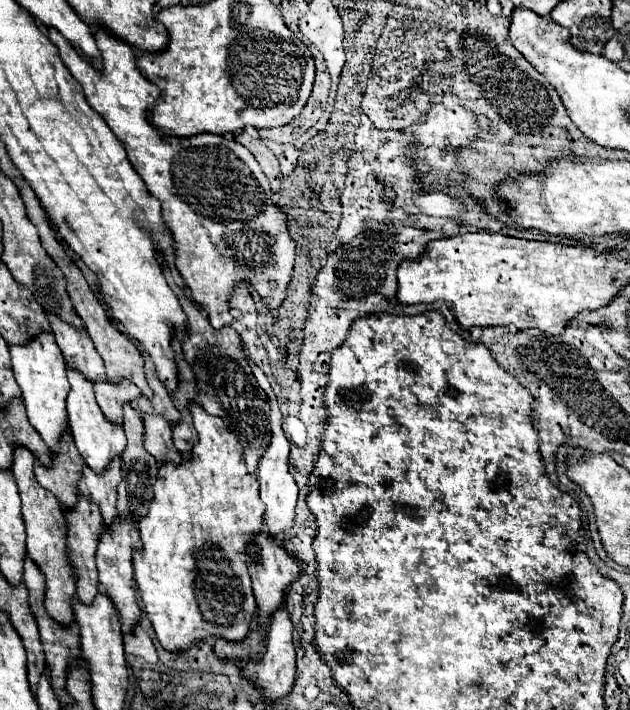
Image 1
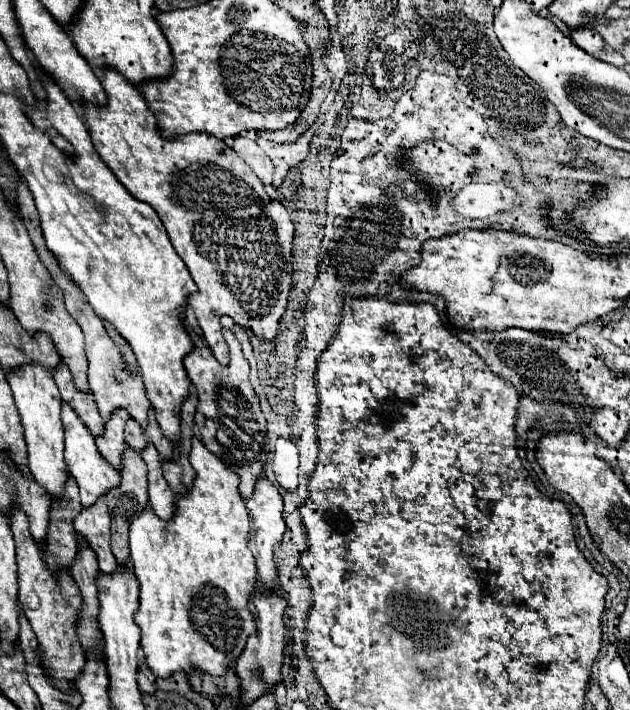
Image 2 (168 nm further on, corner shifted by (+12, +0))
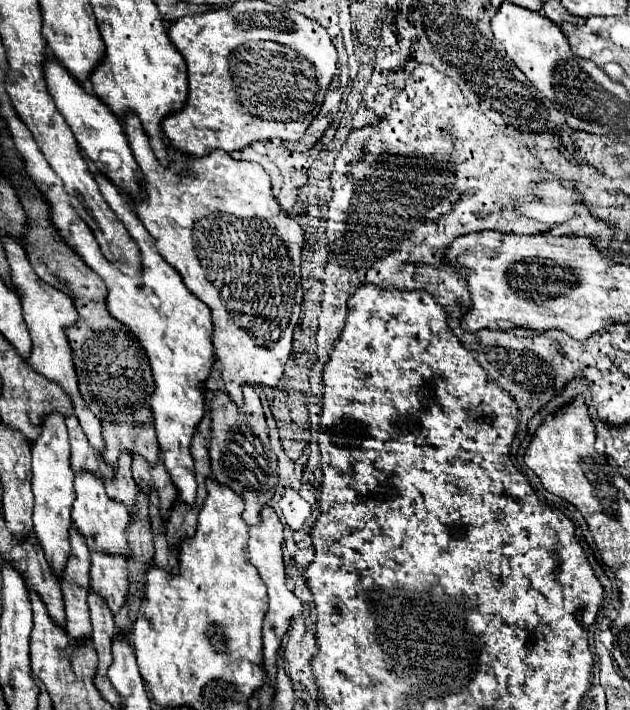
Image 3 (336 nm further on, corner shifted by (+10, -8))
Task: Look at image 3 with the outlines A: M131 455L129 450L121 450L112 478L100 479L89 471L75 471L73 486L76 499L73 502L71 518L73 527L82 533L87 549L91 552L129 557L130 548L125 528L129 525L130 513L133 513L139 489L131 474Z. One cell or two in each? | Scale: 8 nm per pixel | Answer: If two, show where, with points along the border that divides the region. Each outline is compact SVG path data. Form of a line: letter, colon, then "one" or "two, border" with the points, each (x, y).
A: two, border (103, 479), (102, 483), (105, 491), (112, 498), (119, 501), (129, 513)

